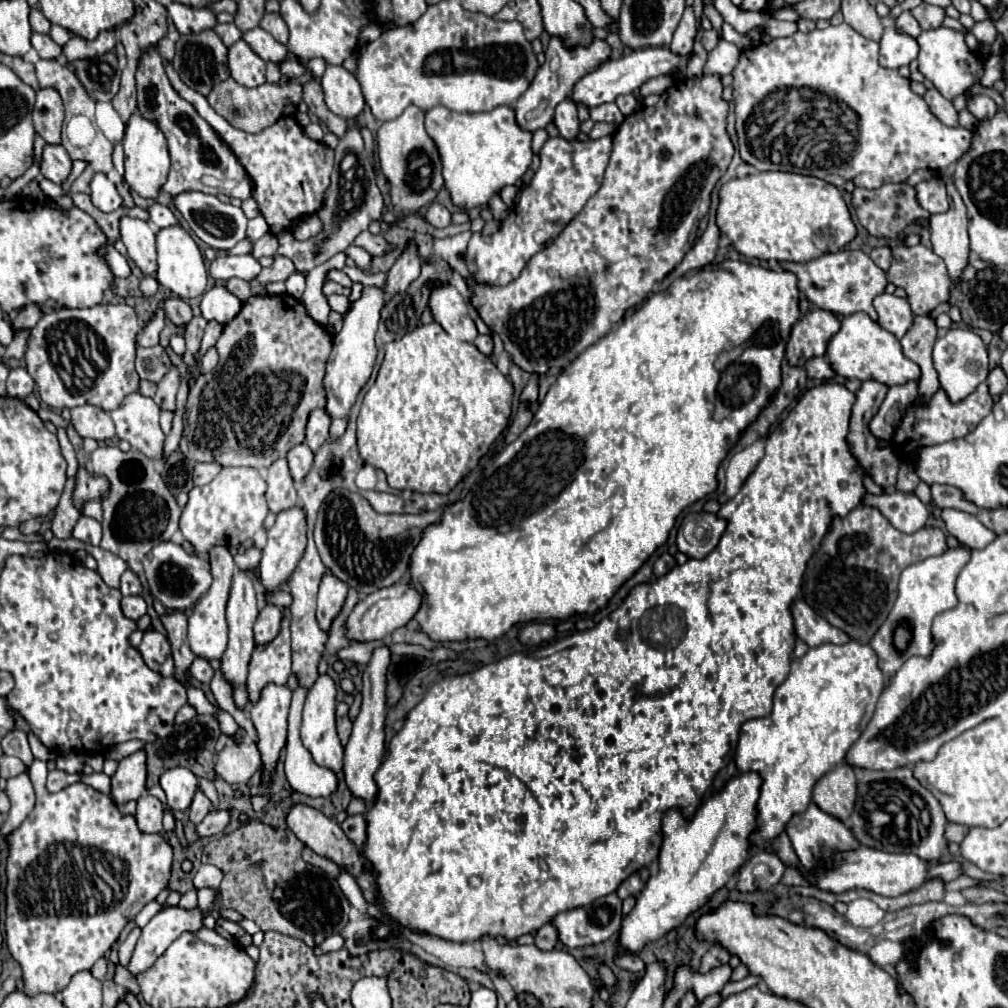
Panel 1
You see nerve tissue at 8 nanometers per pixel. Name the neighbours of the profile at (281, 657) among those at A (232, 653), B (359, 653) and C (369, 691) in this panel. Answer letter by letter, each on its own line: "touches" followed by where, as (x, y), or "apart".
A: touches (247, 676)
B: apart
C: apart

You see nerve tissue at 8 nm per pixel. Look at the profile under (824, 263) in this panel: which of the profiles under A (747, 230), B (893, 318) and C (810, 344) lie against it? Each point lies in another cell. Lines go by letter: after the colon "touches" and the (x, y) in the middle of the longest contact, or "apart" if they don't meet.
A: touches (812, 259)
B: touches (873, 304)
C: touches (826, 309)

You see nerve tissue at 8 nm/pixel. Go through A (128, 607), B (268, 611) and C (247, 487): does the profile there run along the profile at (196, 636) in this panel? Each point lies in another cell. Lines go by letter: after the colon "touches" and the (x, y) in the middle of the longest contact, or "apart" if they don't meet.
A: apart
B: apart
C: touches (216, 545)

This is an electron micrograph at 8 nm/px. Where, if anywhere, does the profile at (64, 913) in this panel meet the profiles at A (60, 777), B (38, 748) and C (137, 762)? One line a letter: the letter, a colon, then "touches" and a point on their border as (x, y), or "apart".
A: touches (60, 789)
B: touches (40, 759)
C: touches (114, 801)

